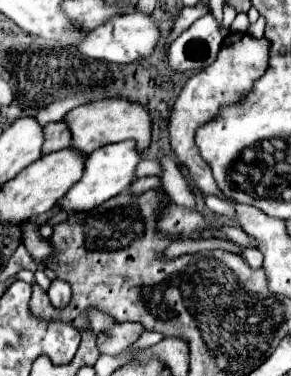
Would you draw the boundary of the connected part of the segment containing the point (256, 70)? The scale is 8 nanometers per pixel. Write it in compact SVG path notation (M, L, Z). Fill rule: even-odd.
M230 33L222 43L222 49L220 49L216 61L210 67L202 69L200 73L192 75L188 79L188 83L180 91L174 107L170 109L168 137L170 137L172 151L176 153L178 163L188 169L188 175L192 177L192 183L196 185L196 189L200 189L204 195L224 197L212 177L210 165L198 155L198 147L194 143L194 133L200 125L204 125L212 117L216 117L218 109L224 103L238 101L238 97L242 97L246 91L252 89L254 79L262 77L262 73L268 65L268 49L270 49L270 43L266 39L252 39L248 33Z

